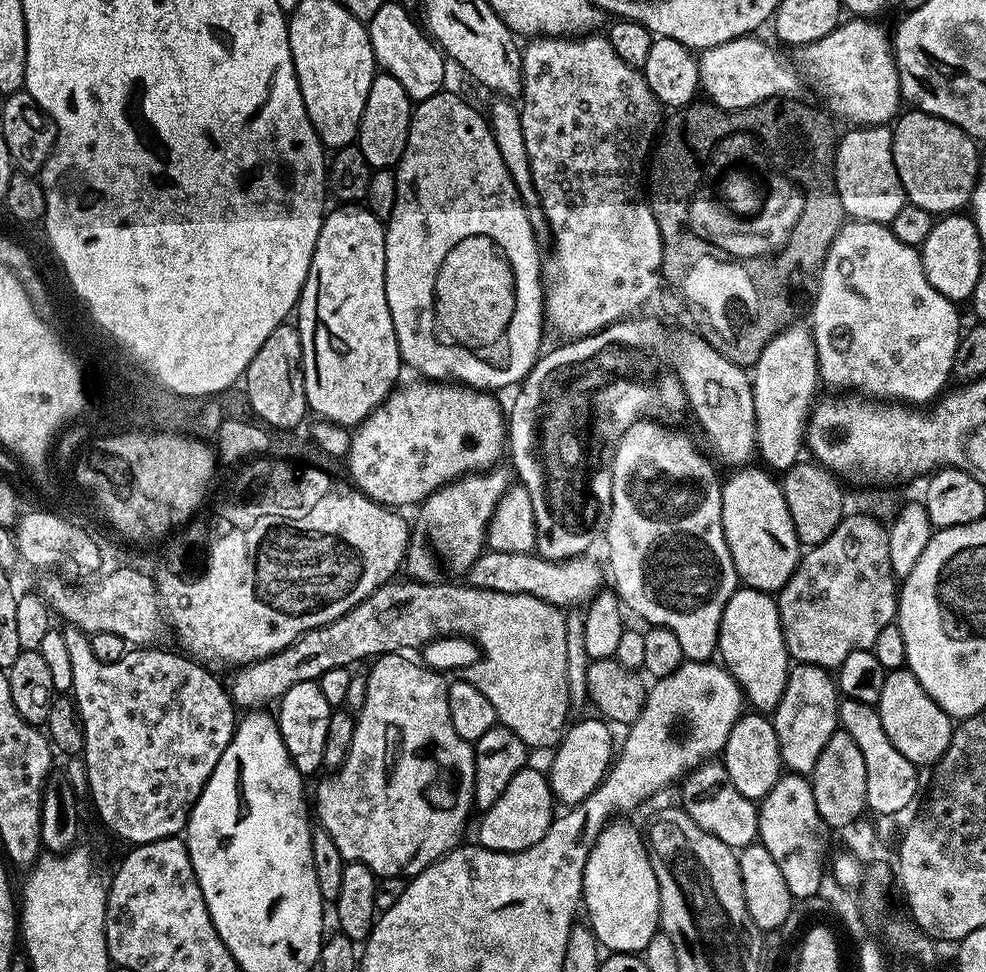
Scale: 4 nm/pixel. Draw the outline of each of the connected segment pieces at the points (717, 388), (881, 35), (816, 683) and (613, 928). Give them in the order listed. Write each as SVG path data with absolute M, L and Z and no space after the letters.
M692 332L681 334L676 344L676 357L671 364L686 390L691 415L696 415L709 442L726 463L736 464L732 466L749 465L758 450L751 375L741 365L718 354L718 350L714 350L714 346L710 346L703 336Z
M876 18L848 19L837 24L826 38L797 47L795 63L804 64L802 72L807 83L809 80L816 86L817 94L828 103L827 111L837 121L845 120L848 126L888 124L897 119L902 105L892 36L889 29L887 32L878 21L872 20Z
M799 662L791 665L788 686L771 717L780 743L780 759L789 773L812 773L818 762L818 754L826 750L826 742L830 742L830 738L838 731L841 699L837 677L829 669Z
M615 820L605 823L588 855L582 904L586 912L588 908L586 923L601 949L640 954L660 928L660 887L642 832L624 820Z

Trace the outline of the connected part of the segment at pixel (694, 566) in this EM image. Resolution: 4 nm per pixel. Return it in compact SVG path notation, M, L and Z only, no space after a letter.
M641 418L626 430L622 442L616 447L612 463L612 503L608 516L608 564L612 567L612 576L616 579L616 592L619 603L629 613L637 612L649 625L657 628L668 628L676 635L688 660L708 662L713 659L720 638L720 623L724 617L730 598L736 593L741 583L740 575L736 573L734 558L730 554L730 546L726 546L726 534L722 526L722 476L716 473L716 468L700 453L700 448L684 432L671 428L671 423L661 422L656 418Z

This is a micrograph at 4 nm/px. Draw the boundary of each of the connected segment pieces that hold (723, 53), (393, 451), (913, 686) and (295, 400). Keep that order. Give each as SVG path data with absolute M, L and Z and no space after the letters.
M755 35L739 36L722 46L710 46L699 53L696 65L700 75L700 86L711 103L726 112L738 113L741 108L753 108L764 100L792 96L802 84L802 76L791 63L787 64L774 49Z
M416 378L413 384L401 383L389 392L388 397L370 413L362 423L355 425L352 432L352 441L348 447L346 463L351 483L359 488L361 492L368 495L371 500L376 500L379 504L391 506L397 510L403 509L403 504L419 505L430 494L434 494L439 488L449 484L451 480L456 480L459 476L466 476L469 472L483 472L501 463L500 455L505 455L508 442L508 425L506 423L505 409L500 409L500 404L495 400L493 393L488 390L469 388L455 382L445 382L442 380L429 380L427 378Z
M907 667L889 671L884 678L884 686L880 695L878 711L882 718L882 730L894 742L894 747L910 762L918 766L935 766L940 763L952 745L954 720L926 694L926 690L918 682L918 678Z
M295 323L280 324L270 333L270 338L258 346L258 354L254 354L242 377L242 387L248 392L249 404L257 421L272 430L299 429L299 424L303 422L304 415L309 415L310 409L304 385L302 338Z

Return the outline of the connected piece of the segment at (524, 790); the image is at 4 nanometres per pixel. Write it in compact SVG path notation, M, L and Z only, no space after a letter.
M532 767L520 768L518 774L514 774L514 778L510 778L502 795L494 803L487 805L486 811L488 813L480 820L480 837L478 837L480 847L489 848L495 852L521 852L537 844L547 834L548 827L552 825L554 819L552 788L548 785L547 775L541 769L539 772L538 769Z

